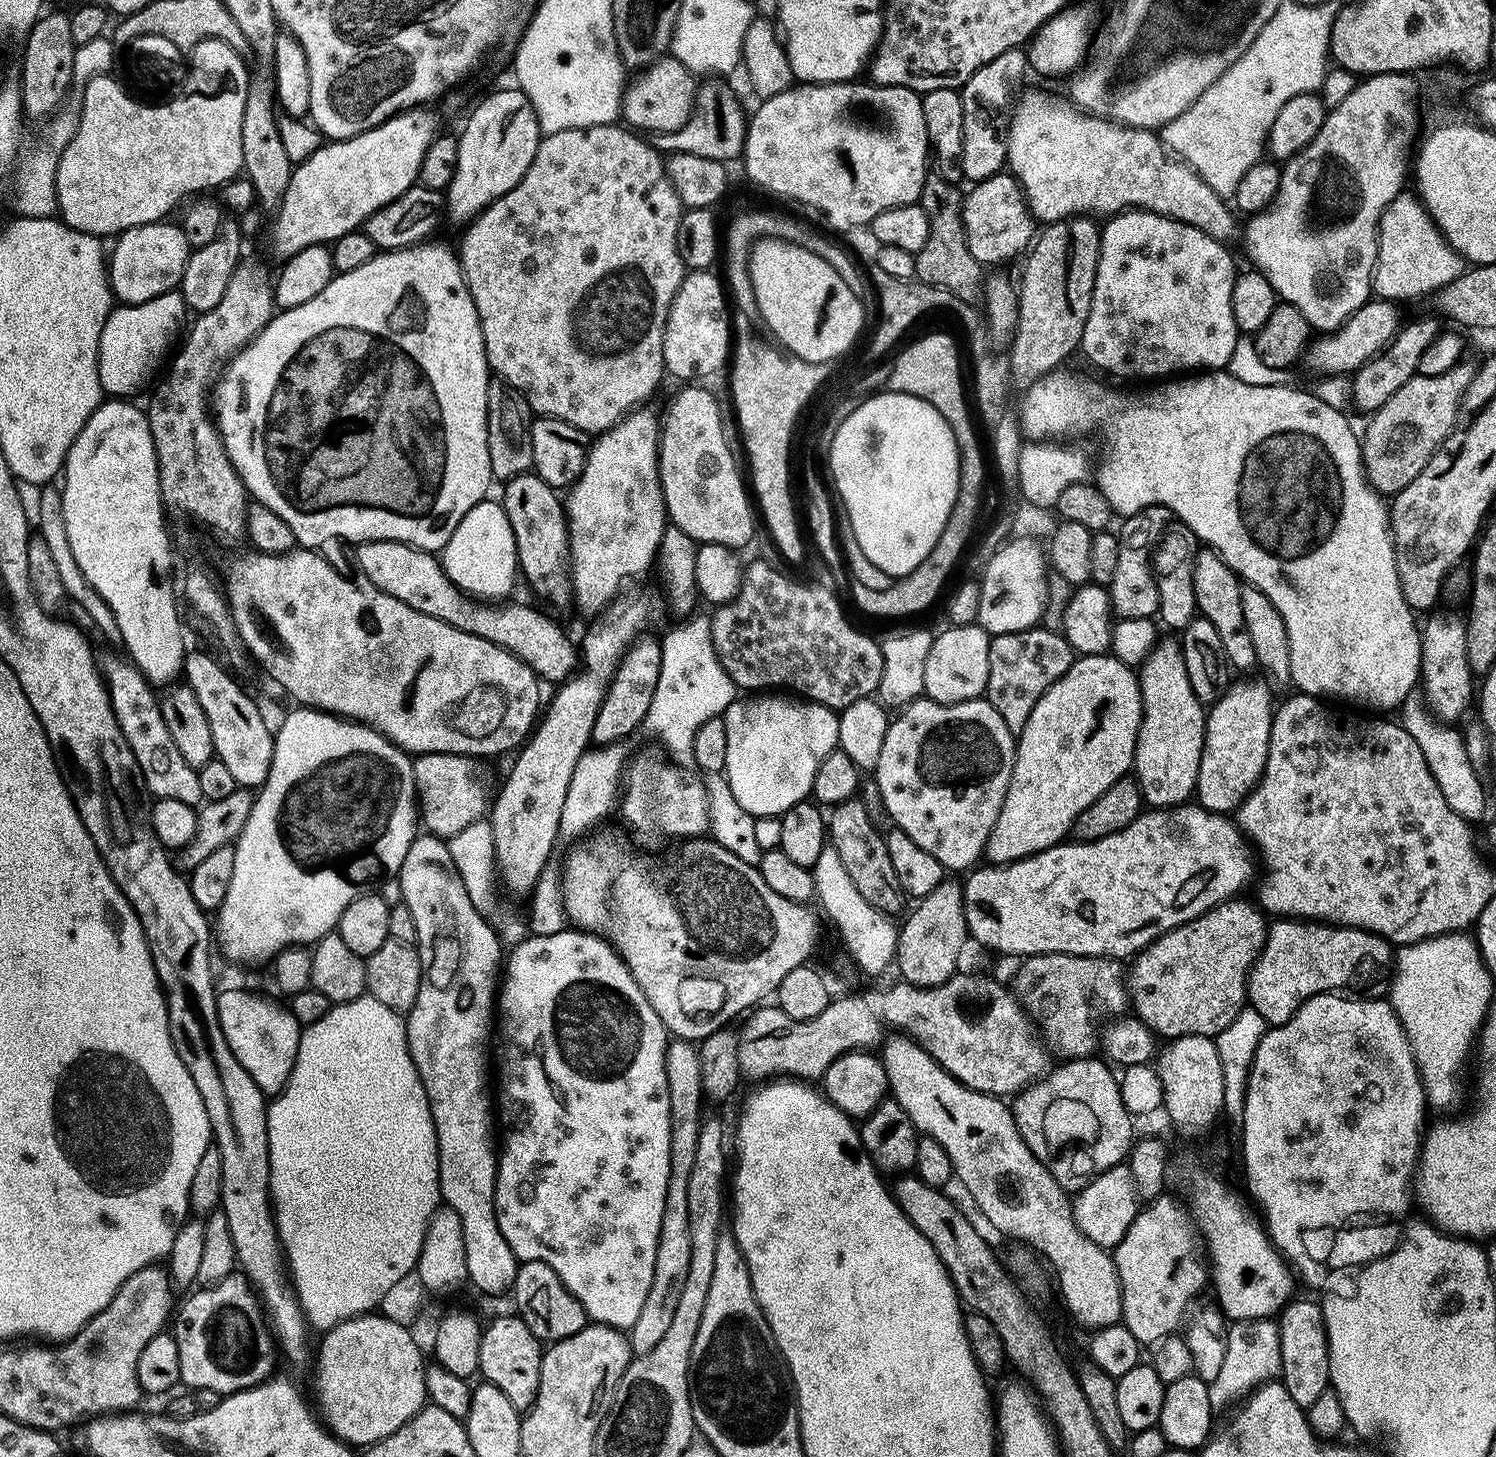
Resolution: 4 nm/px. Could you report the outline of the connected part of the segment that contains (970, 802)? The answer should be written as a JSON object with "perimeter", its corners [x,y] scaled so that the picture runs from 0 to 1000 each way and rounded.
{"perimeter":[[[613,479],[601,490],[602,491],[600,494],[598,492],[594,496],[592,509],[590,511],[590,516],[588,518],[587,524],[584,529],[587,542],[589,542],[590,550],[592,552],[596,565],[598,568],[602,568],[606,572],[608,572],[608,575],[611,575],[611,578],[614,578],[614,581],[616,581],[616,583],[619,583],[619,586],[624,586],[628,595],[636,600],[644,599],[653,592],[652,590],[654,588],[657,588],[658,587],[662,570],[664,570],[664,564],[667,564],[667,559],[670,556],[670,550],[672,548],[672,542],[675,539],[675,534],[679,522],[680,506],[674,500],[672,496],[670,496],[670,490],[667,490],[667,487],[664,487],[664,485],[658,479],[646,480],[640,483],[628,483],[620,479]]]}

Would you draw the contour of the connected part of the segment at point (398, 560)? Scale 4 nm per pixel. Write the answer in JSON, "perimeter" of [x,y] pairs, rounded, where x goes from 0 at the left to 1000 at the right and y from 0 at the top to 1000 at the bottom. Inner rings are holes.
{"perimeter":[[[245,371],[237,374],[240,395],[244,395],[253,405],[271,413],[282,421],[287,421],[301,430],[330,441],[344,449],[364,469],[375,469],[384,462],[388,454],[386,443],[365,422],[352,415],[329,415],[314,410],[297,393],[297,388],[289,380],[283,379],[265,371]]]}

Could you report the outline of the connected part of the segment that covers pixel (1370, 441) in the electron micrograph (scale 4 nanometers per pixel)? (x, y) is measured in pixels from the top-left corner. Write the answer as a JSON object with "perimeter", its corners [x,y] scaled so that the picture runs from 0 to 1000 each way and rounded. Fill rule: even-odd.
{"perimeter":[[[981,246],[977,246],[967,257],[958,258],[945,257],[940,265],[936,265],[932,270],[929,270],[926,276],[920,283],[916,283],[914,292],[910,294],[909,302],[909,314],[912,316],[912,325],[918,337],[926,342],[933,340],[951,323],[953,317],[967,303],[971,294],[974,293],[975,286],[977,283],[979,268],[985,259],[987,251],[983,250]]]}

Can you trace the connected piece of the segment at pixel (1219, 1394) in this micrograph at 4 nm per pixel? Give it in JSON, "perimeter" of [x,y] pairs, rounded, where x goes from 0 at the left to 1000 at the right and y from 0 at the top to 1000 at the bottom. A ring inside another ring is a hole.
{"perimeter":[[[852,905],[826,907],[821,913],[817,940],[814,940],[814,946],[811,946],[807,951],[811,967],[816,968],[824,963],[826,964],[839,955],[842,951],[852,948],[856,938],[856,910]]]}

